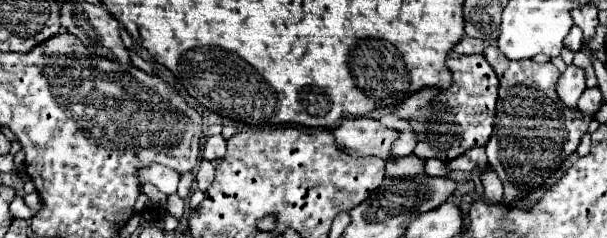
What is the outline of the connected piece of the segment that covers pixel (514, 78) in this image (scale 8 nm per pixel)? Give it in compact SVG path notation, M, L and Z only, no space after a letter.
M487 46L483 52L485 60L491 64L499 78L499 100L495 114L493 136L487 142L489 166L497 172L503 182L505 196L503 202L511 206L521 200L531 190L537 190L545 184L547 174L561 168L569 154L573 154L587 132L591 122L589 116L583 116L577 108L567 108L557 92L559 70L547 64L535 64L533 60L507 60L495 46Z

